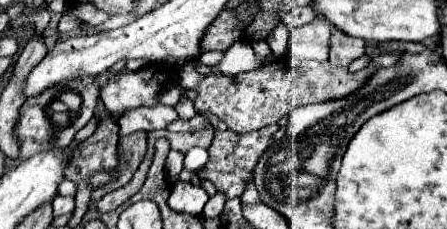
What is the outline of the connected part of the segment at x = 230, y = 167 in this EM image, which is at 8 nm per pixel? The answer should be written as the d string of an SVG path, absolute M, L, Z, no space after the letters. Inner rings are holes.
M269 125L259 131L251 131L251 133L235 133L229 129L227 131L215 129L213 145L209 147L209 161L203 167L201 177L209 179L217 187L217 191L225 193L225 199L241 197L247 183L253 179L253 171L255 171L255 165L259 163L259 157L263 155L263 151L267 151L267 145L271 145L273 135L277 131L279 131L279 125Z

